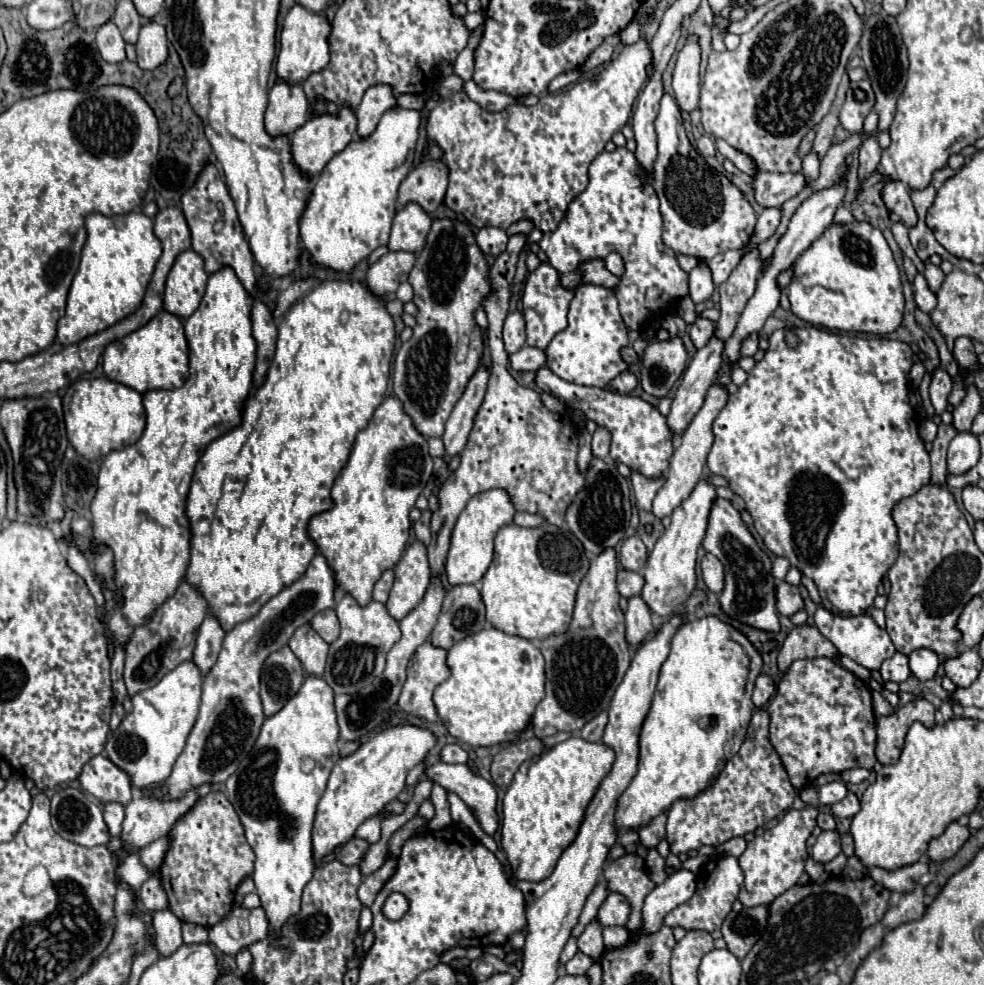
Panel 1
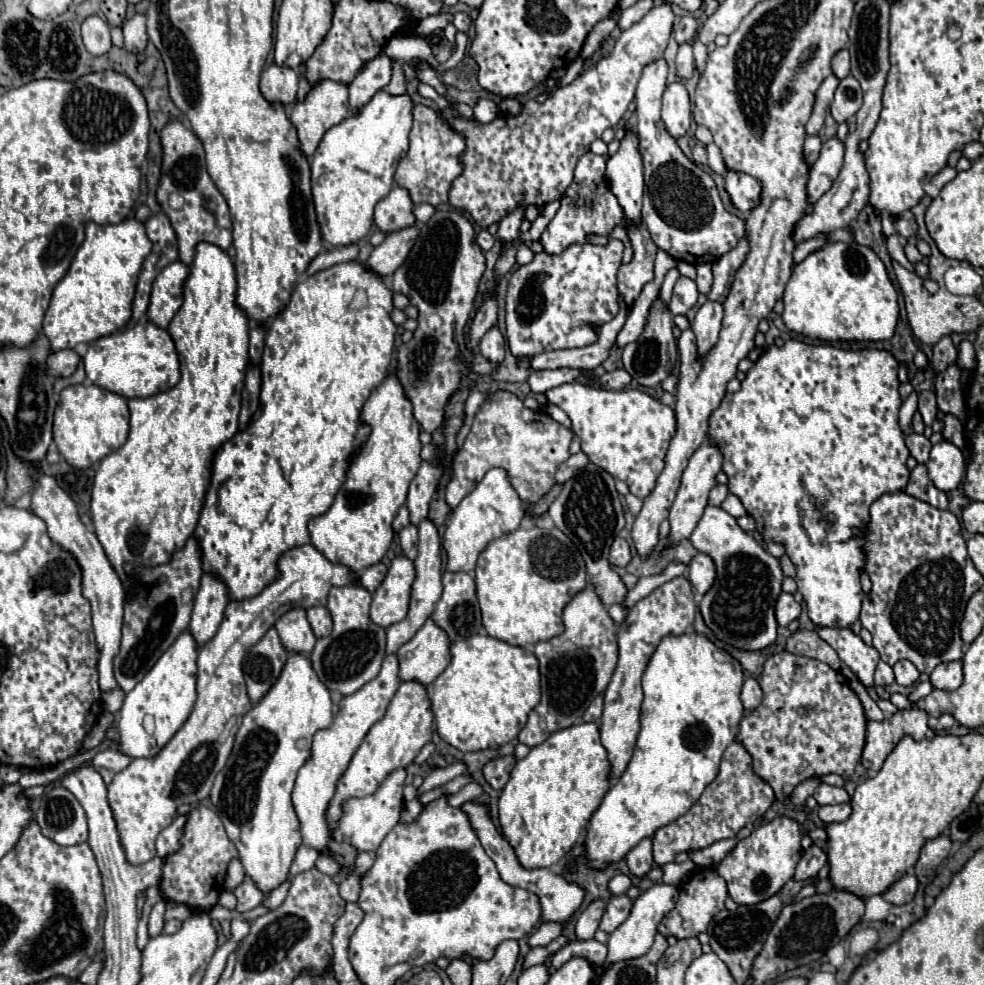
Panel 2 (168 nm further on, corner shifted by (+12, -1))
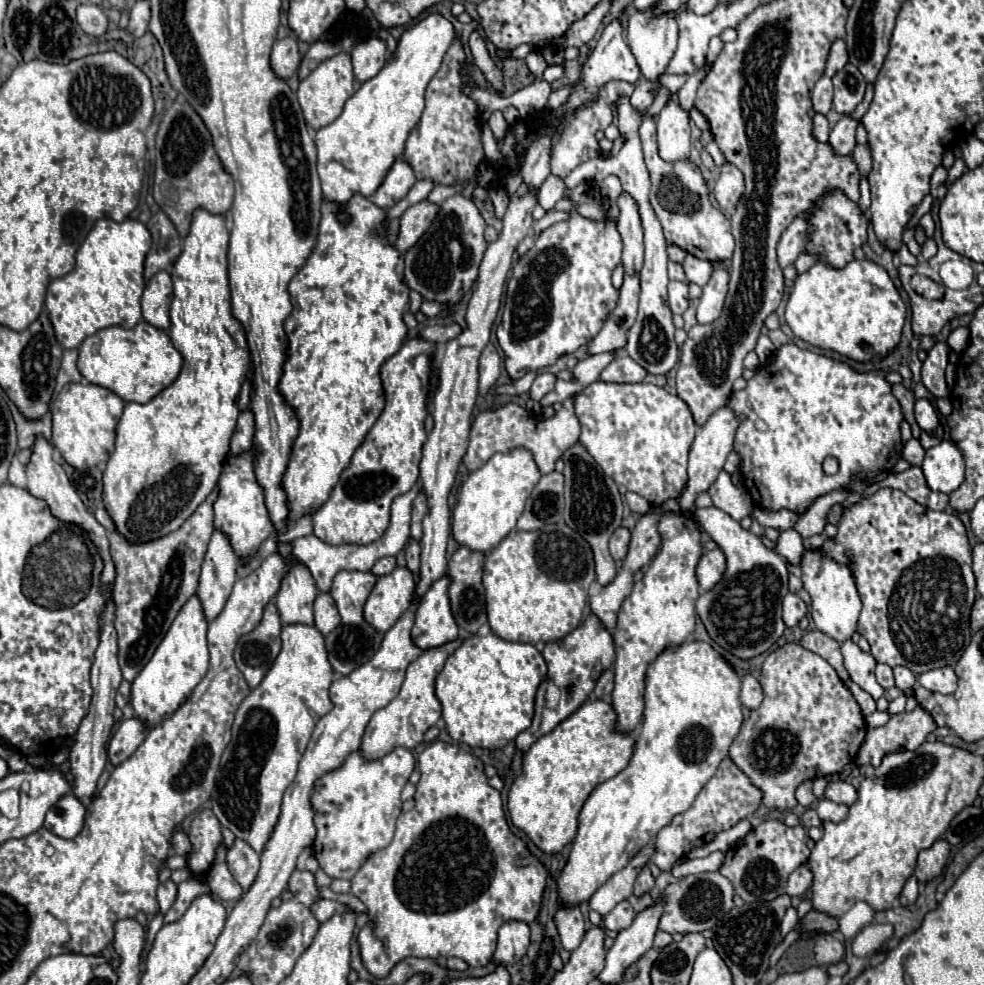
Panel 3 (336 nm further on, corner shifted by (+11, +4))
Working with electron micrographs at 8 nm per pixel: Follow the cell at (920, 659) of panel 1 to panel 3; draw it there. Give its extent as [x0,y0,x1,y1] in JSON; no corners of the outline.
[894,666,916,692]

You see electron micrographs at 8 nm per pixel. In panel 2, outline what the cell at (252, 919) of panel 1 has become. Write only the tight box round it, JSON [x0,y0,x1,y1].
[233,875,263,913]

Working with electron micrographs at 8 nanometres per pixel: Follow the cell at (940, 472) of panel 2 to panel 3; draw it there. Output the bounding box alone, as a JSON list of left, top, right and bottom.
[922,440,964,494]

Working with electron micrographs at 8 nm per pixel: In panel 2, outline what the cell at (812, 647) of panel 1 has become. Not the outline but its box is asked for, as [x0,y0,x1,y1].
[787,629,841,669]

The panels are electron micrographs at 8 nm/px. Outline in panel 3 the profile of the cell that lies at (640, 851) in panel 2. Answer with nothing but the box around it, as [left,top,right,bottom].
[634,864,654,896]

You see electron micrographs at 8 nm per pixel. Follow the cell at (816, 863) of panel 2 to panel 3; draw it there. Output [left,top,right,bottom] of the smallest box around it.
[786,864,812,896]

